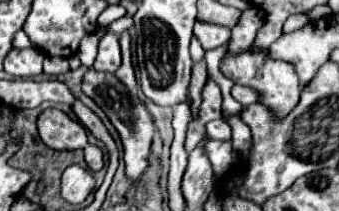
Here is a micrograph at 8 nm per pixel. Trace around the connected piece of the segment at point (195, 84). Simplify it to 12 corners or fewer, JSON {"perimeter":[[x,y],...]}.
{"perimeter":[[206,61],[192,65],[190,81],[190,105],[194,105],[194,117],[198,117],[198,105],[202,95],[208,69]]}

